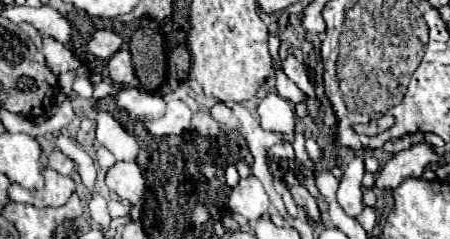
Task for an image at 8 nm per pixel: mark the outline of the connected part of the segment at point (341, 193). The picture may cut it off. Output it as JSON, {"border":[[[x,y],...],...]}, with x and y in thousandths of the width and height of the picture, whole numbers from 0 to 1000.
{"border":[[[793,649],[784,674],[767,699],[767,741],[749,791],[749,849],[767,874],[771,900],[793,908],[807,883],[807,841],[802,841],[802,749],[811,724],[807,657]]]}

